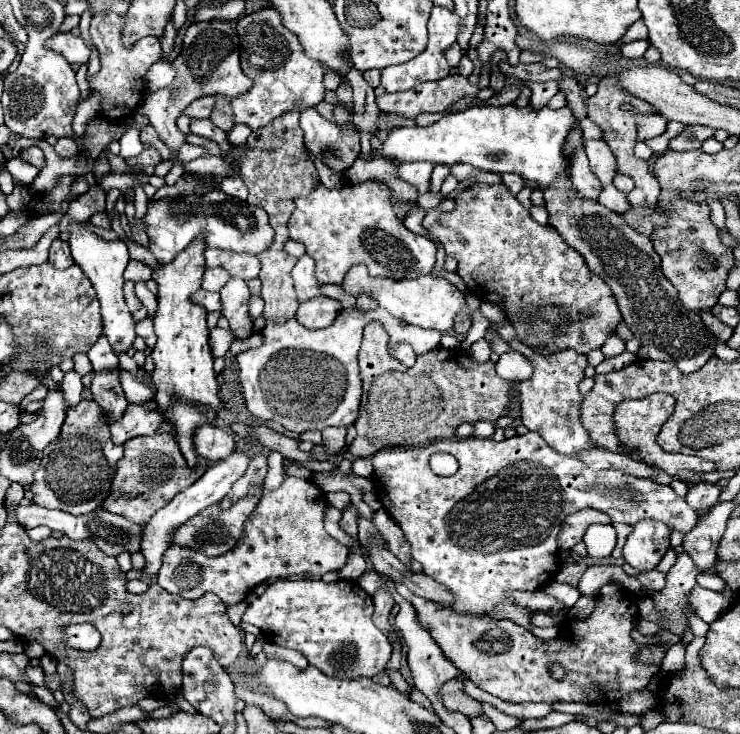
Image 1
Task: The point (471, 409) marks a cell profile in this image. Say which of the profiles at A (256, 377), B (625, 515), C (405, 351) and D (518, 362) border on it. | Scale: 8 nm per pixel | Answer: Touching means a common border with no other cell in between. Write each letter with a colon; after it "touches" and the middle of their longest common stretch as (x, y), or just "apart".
A: touches (358, 359)
B: touches (413, 446)
C: touches (395, 358)
D: touches (501, 377)

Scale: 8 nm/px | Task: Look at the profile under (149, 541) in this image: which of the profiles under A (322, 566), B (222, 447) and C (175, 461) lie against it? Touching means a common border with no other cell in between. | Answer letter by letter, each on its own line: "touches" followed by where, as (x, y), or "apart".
A: touches (161, 559)
B: touches (223, 459)
C: touches (175, 495)

